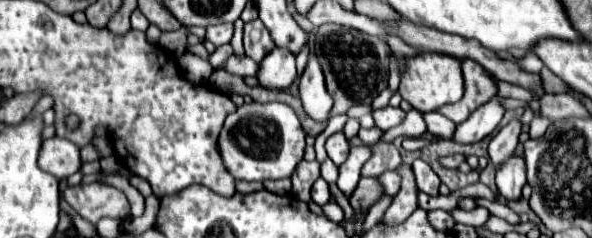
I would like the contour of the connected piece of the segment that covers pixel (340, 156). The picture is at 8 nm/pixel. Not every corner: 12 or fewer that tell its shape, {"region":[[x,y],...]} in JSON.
{"region":[[343,131],[325,143],[329,159],[339,167],[349,155]]}

